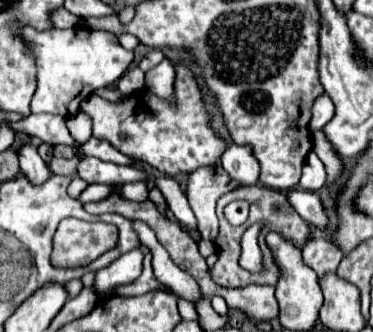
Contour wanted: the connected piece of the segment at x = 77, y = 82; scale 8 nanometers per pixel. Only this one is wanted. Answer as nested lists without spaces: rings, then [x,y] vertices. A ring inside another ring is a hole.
[[[20,24],[20,38],[24,40],[24,44],[28,44],[28,50],[32,52],[32,58],[36,62],[36,86],[38,88],[32,98],[32,114],[48,112],[48,114],[60,114],[64,118],[74,116],[74,108],[76,108],[74,98],[84,100],[98,88],[114,86],[114,82],[130,68],[134,60],[134,54],[120,46],[118,36],[106,30],[88,30],[84,26],[76,26],[76,28],[66,28],[66,30],[50,28],[50,30],[40,32],[36,28]]]

